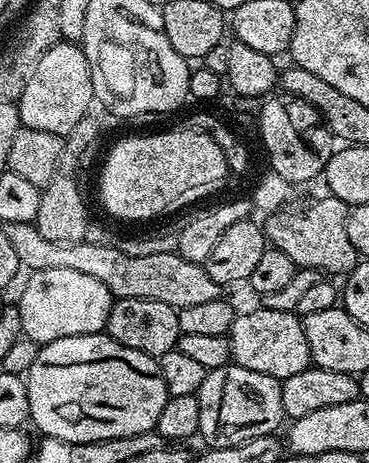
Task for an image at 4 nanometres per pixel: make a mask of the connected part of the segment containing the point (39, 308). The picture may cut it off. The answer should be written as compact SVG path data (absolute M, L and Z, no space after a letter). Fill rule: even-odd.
M41 270L31 272L28 277L17 299L26 339L42 346L57 338L84 336L106 329L113 297L97 278L89 278L89 274L80 274L77 270Z

